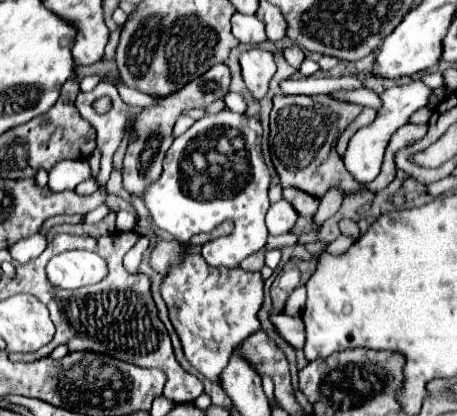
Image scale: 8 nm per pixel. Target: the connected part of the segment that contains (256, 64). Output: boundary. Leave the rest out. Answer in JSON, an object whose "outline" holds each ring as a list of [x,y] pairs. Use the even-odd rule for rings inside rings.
{"outline":[[[253,46],[253,48],[247,48],[247,50],[241,52],[239,64],[241,64],[243,82],[253,92],[253,96],[257,100],[261,100],[267,94],[269,80],[277,72],[273,54],[263,50],[263,48],[259,48],[259,46]]]}

